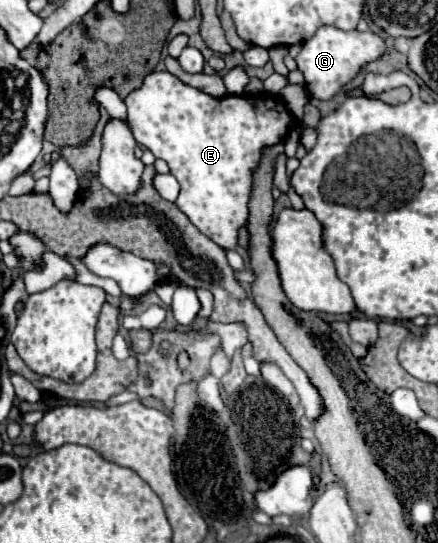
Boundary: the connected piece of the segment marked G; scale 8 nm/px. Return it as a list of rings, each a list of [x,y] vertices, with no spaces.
[[[320,28],[310,40],[304,42],[300,54],[296,56],[298,70],[306,78],[306,88],[312,98],[318,100],[330,100],[334,98],[346,84],[350,84],[358,72],[374,60],[380,60],[388,54],[388,46],[382,36],[366,30],[352,30],[352,32],[342,32],[340,28]]]

